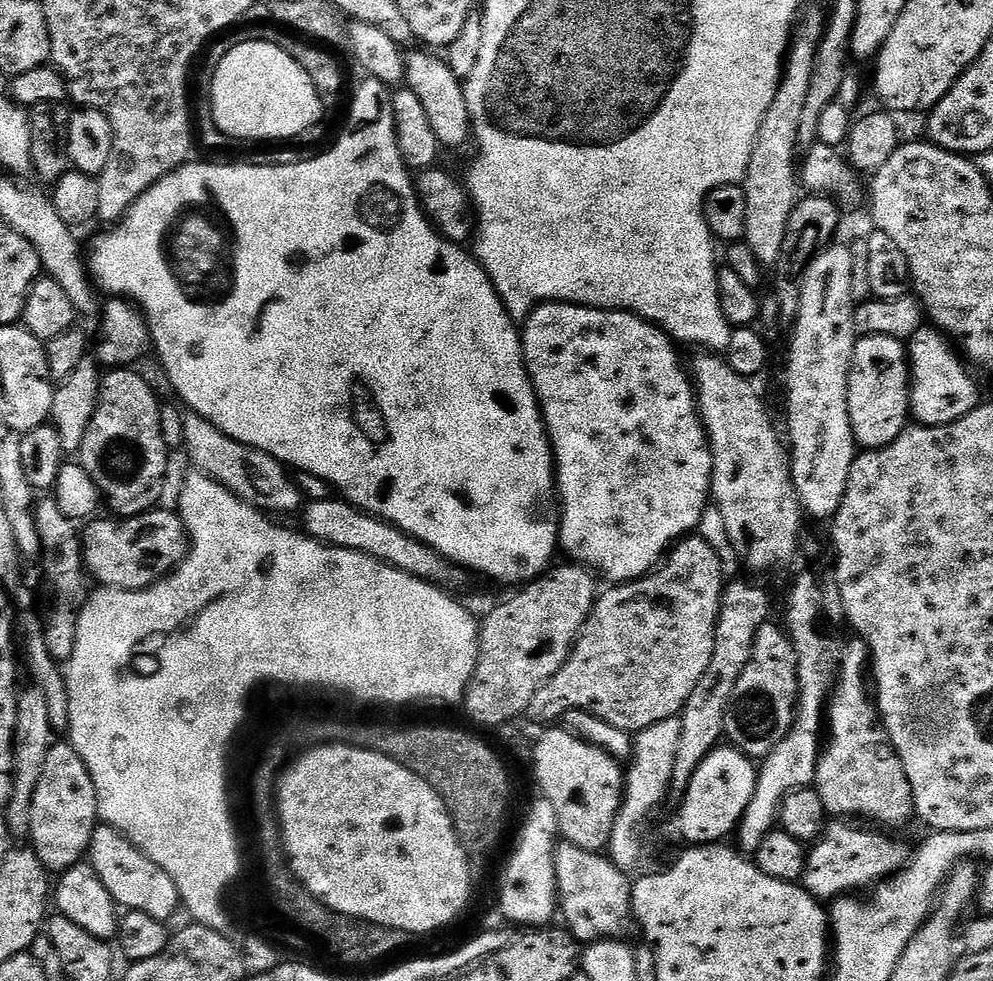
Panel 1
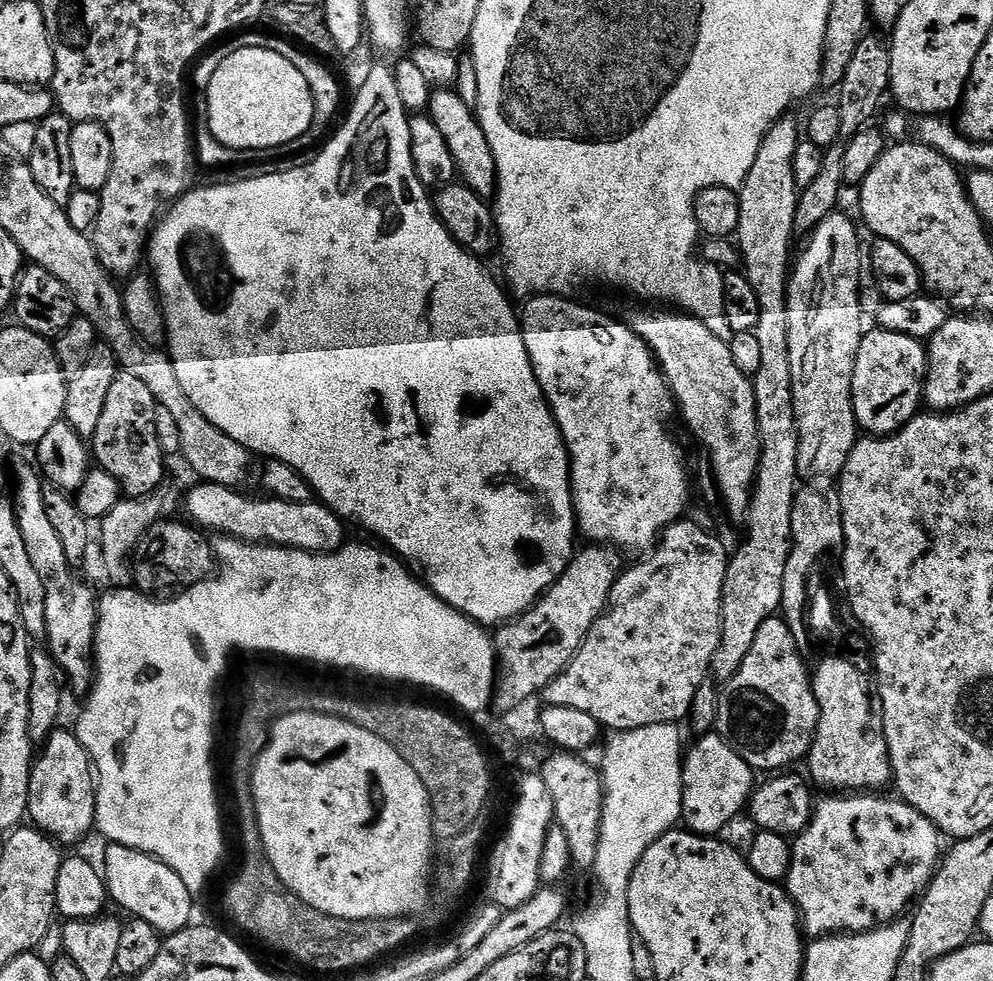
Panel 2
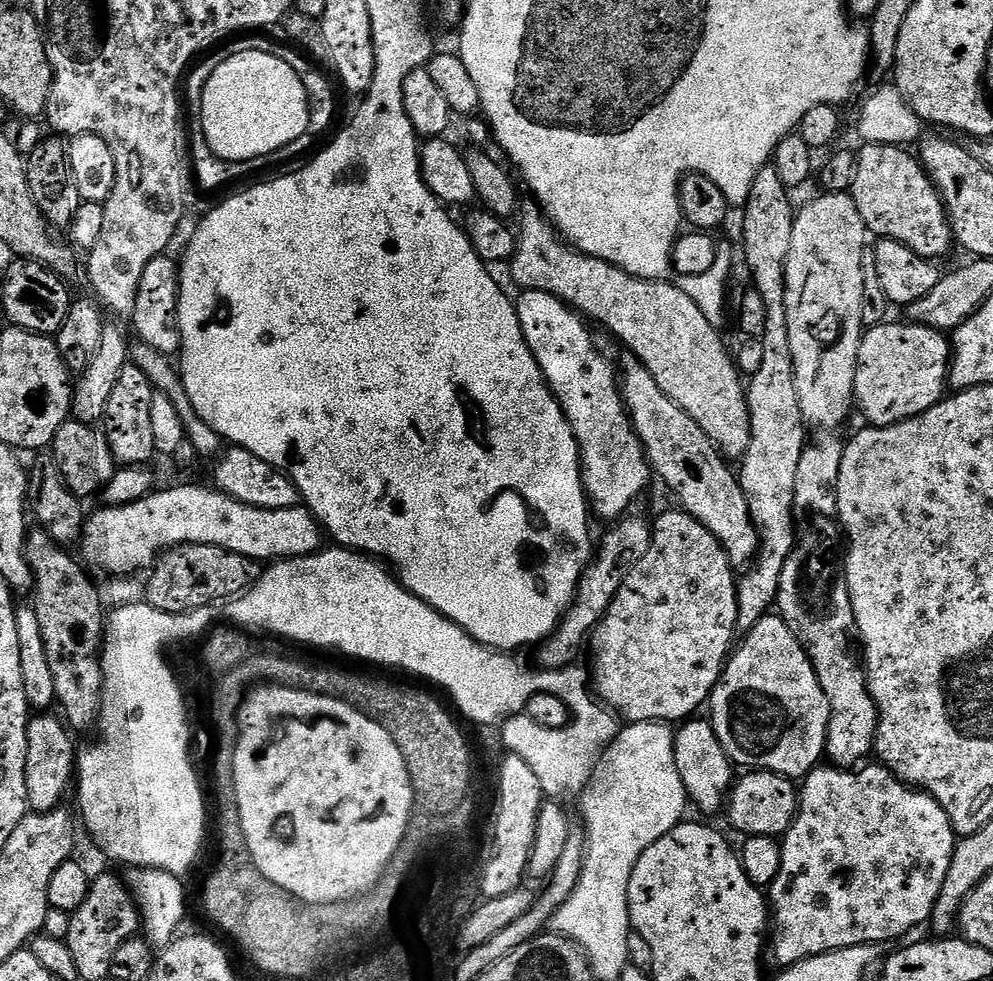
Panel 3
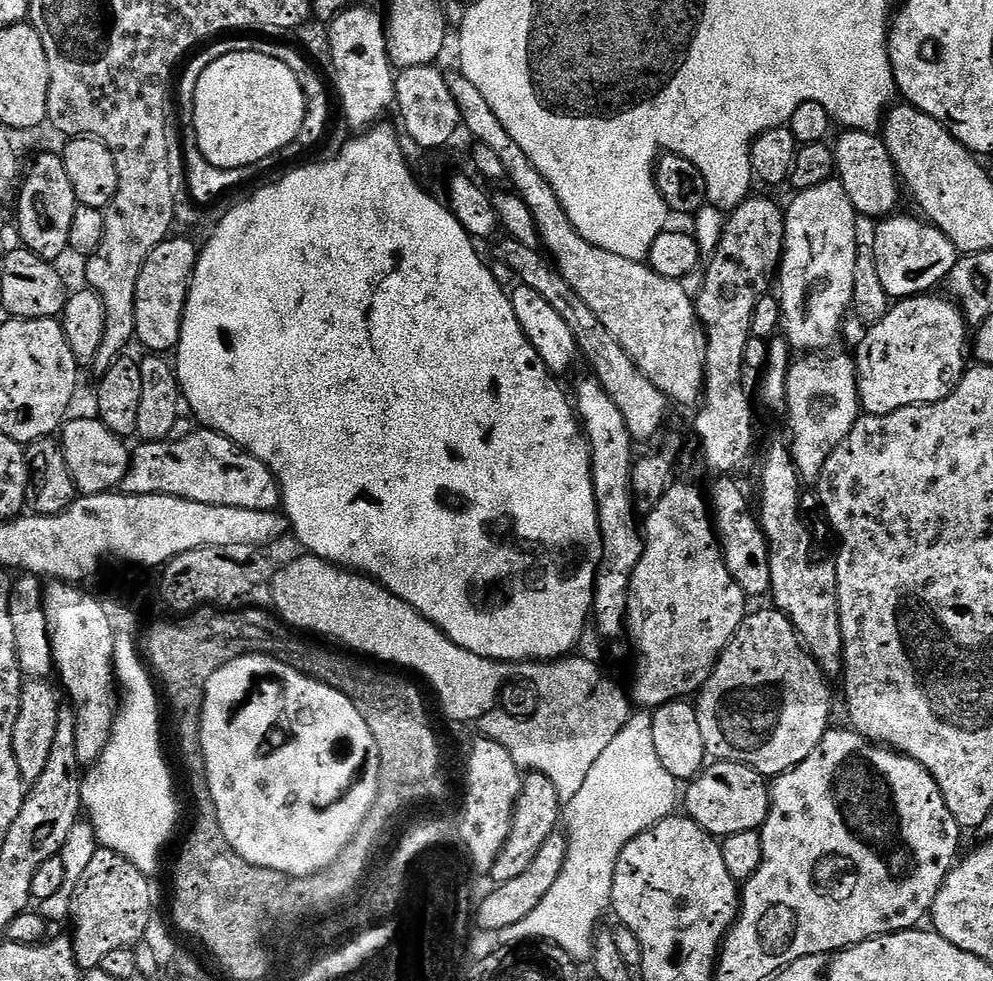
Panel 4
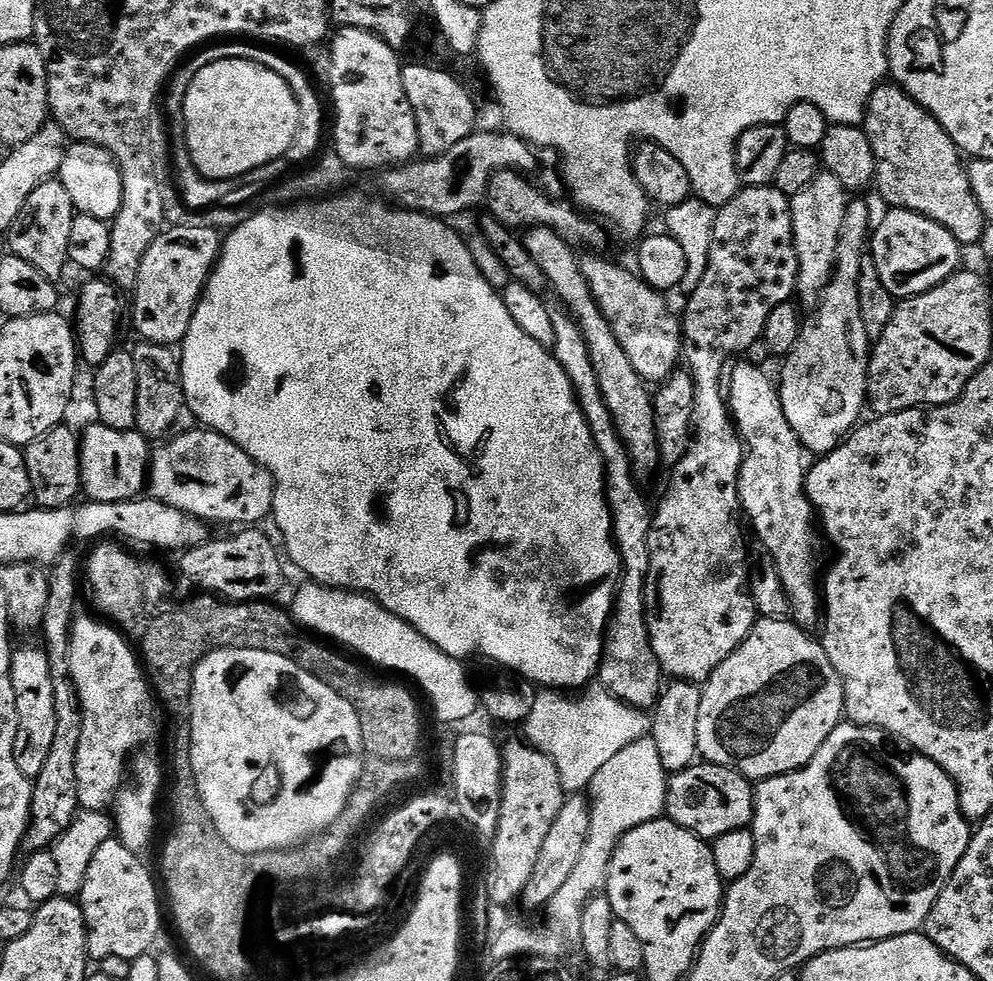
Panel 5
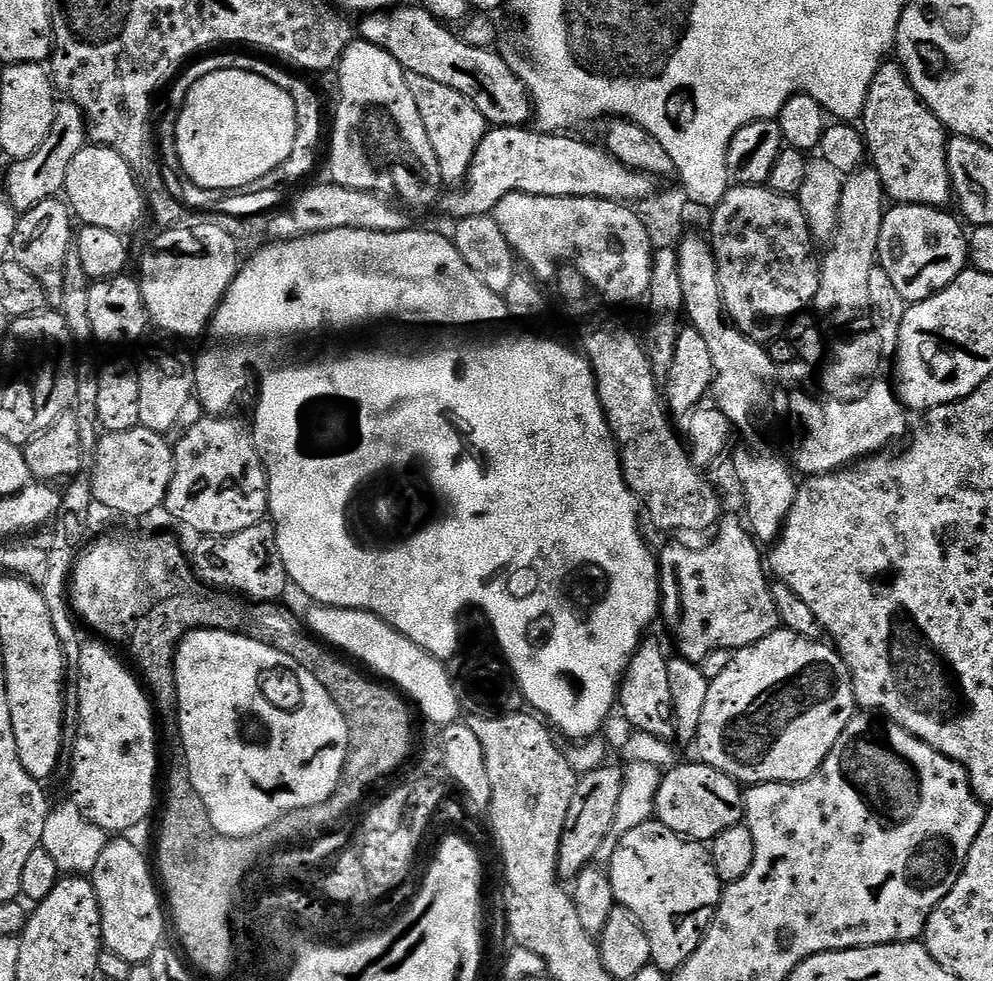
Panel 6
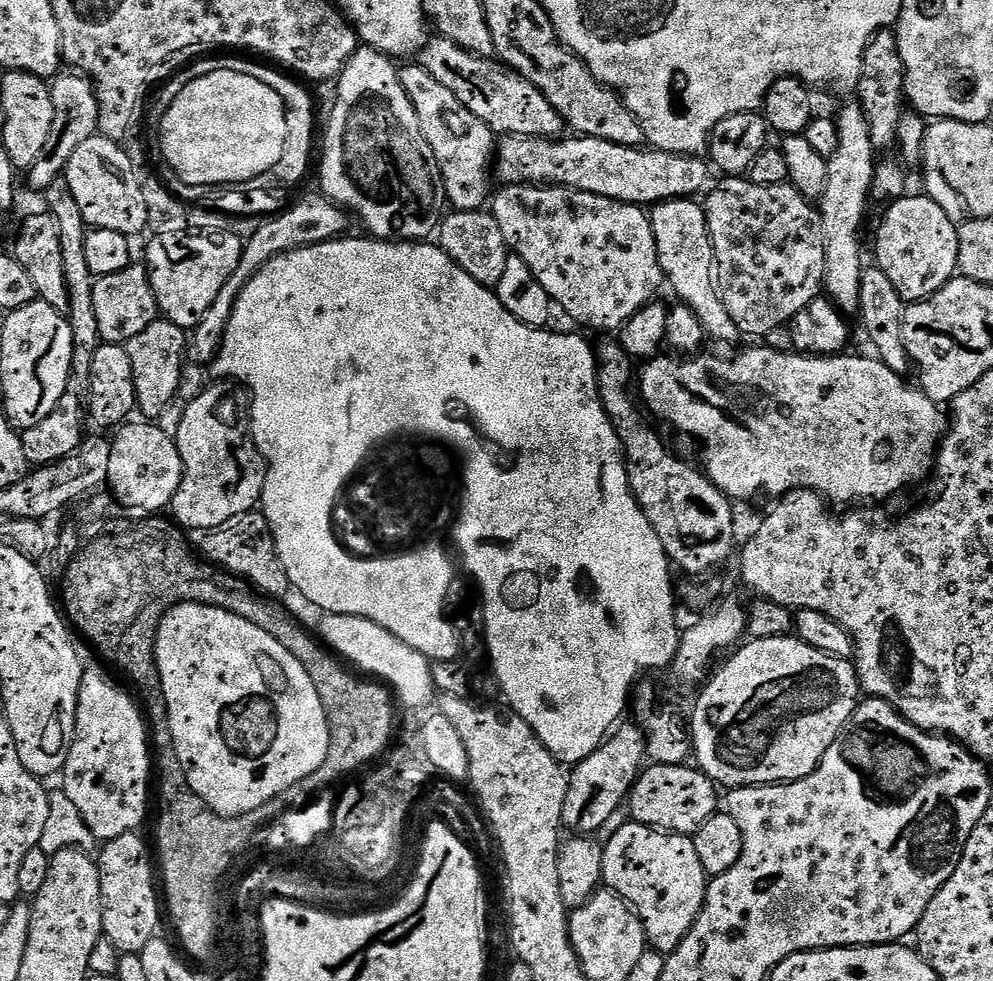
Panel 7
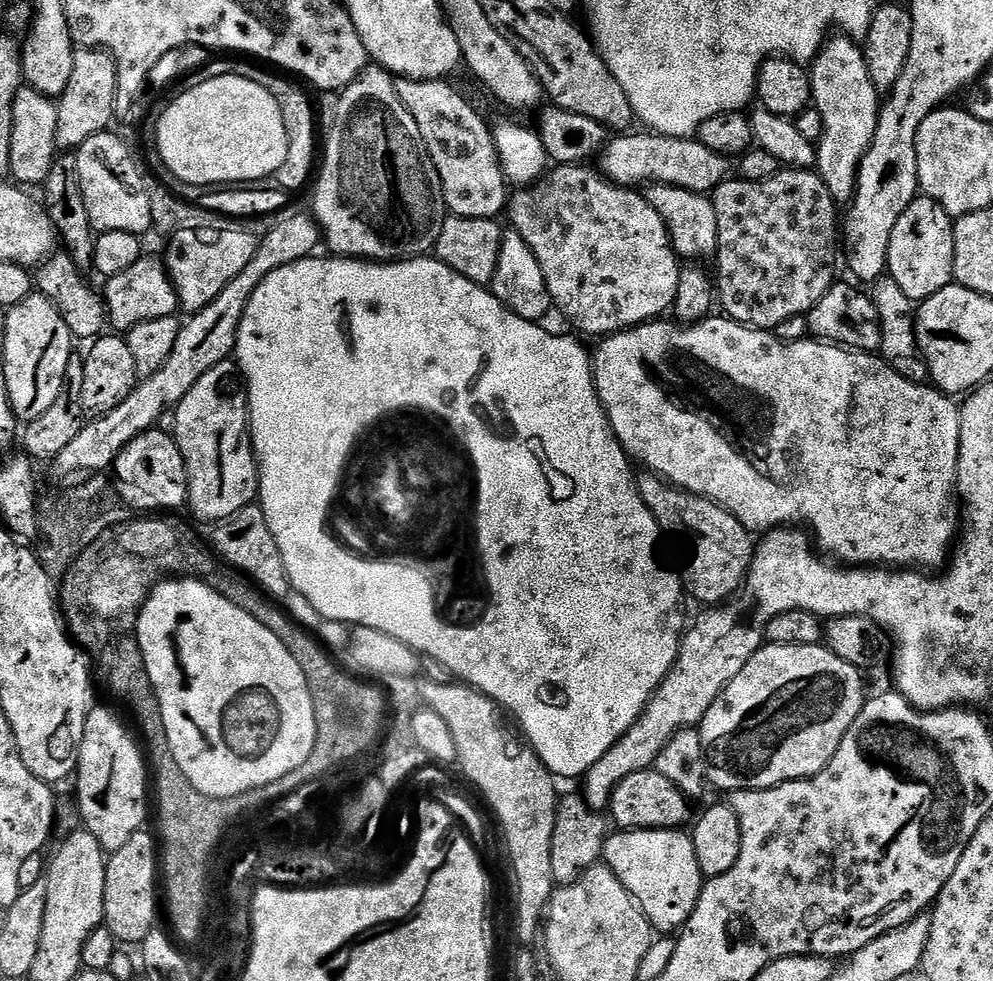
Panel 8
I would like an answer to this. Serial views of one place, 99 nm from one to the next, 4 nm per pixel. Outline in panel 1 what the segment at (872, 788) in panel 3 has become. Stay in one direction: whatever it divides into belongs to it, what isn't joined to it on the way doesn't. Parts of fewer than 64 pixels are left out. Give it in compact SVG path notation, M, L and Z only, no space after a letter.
M829 823L823 836L811 845L808 852L802 887L821 902L831 902L842 896L859 893L859 888L871 889L908 865L910 847L906 841L895 840L892 837L895 835L884 830L873 830L868 826L855 828L852 824L855 823Z

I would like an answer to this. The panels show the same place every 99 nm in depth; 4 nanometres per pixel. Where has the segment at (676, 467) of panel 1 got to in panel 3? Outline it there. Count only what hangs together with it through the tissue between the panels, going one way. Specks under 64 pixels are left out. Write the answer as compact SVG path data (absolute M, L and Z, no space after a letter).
M524 290L519 295L514 303L524 341L544 371L544 379L566 414L580 447L584 495L595 515L597 512L607 522L615 522L631 509L628 507L654 480L654 473L648 467L648 456L624 408L617 369L613 361L611 364L602 353L596 352L592 332L581 313L550 292Z

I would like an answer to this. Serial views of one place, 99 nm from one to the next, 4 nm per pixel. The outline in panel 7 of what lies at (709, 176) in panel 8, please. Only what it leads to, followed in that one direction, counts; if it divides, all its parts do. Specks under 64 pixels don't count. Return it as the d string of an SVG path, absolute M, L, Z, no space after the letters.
M577 135L576 140L553 138L544 140L540 136L505 136L494 148L494 176L501 185L539 184L573 188L579 192L598 194L627 204L655 206L666 200L687 199L697 195L708 180L709 163L700 156L682 156L667 149L641 146L627 148L614 142L602 142L602 138Z

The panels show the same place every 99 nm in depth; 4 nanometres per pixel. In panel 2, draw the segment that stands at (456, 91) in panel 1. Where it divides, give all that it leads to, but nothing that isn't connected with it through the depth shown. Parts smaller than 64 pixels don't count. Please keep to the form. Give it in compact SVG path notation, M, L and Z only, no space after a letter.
M456 90L433 91L426 109L427 115L432 117L434 126L446 138L446 146L450 146L450 154L454 154L454 166L459 179L474 194L485 198L495 197L498 170L494 162L494 150L490 150L490 142L480 125L480 118L476 115L473 105L468 104L456 93Z

